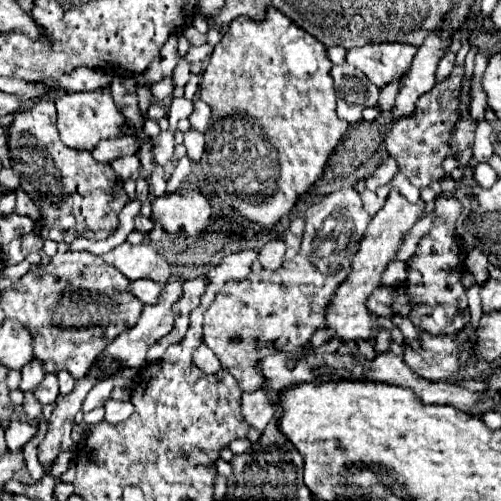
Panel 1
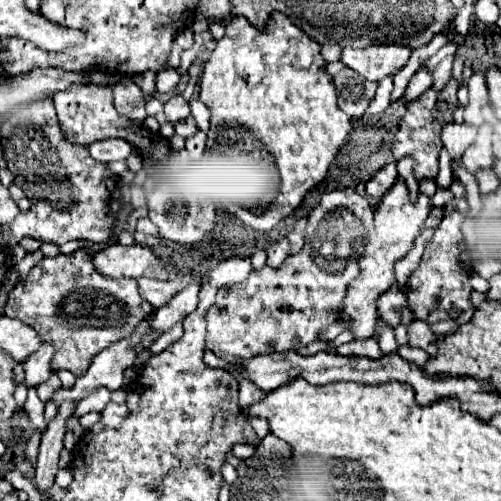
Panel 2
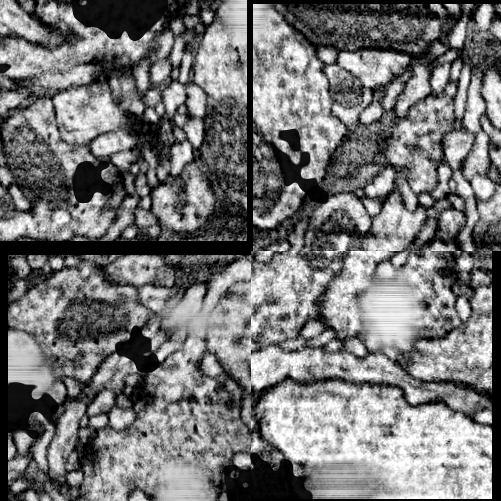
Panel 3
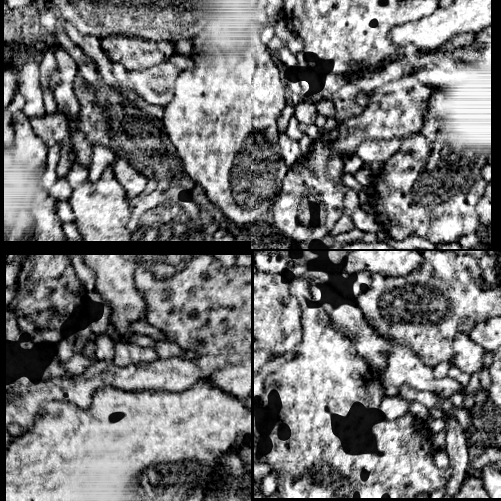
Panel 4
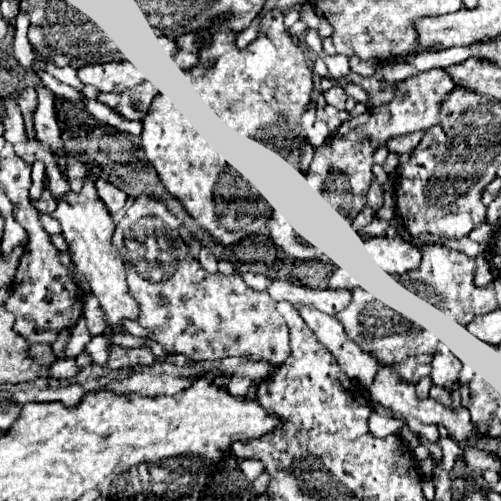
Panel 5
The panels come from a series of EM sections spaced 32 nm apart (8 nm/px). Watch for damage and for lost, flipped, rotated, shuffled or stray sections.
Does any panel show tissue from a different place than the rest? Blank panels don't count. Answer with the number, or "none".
none

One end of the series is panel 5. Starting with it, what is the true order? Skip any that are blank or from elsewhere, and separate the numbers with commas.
5, 4, 2, 3, 1

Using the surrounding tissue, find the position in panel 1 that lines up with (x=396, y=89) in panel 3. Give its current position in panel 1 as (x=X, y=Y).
(x=400, y=83)

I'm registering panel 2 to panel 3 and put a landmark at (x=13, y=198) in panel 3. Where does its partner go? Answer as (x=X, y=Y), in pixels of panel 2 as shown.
(x=16, y=200)

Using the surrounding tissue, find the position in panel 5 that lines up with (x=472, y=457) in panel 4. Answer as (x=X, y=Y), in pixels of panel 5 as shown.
(x=456, y=491)

